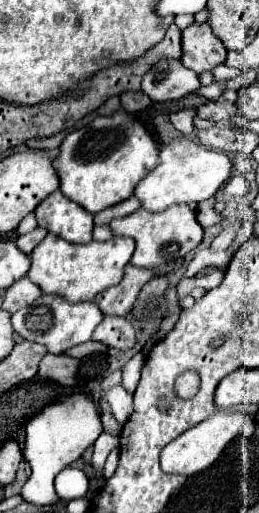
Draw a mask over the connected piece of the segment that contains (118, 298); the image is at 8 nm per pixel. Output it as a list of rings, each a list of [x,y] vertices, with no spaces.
[[[125,265],[125,275],[123,275],[121,283],[101,291],[95,297],[95,303],[99,305],[103,315],[121,315],[123,317],[131,311],[143,283],[147,283],[151,277],[155,277],[155,275],[149,269]]]

